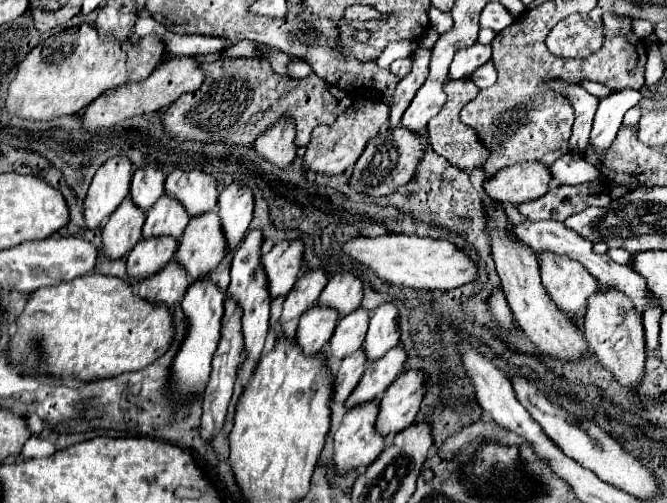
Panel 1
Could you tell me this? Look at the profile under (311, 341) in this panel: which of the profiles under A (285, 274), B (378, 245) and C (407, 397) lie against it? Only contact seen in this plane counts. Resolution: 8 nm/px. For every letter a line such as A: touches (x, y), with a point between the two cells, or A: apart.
A: apart
B: apart
C: apart

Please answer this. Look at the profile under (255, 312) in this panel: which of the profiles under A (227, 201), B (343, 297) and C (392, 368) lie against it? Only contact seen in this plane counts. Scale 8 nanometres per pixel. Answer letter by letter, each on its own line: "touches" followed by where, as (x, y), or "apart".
A: touches (241, 239)
B: apart
C: apart

